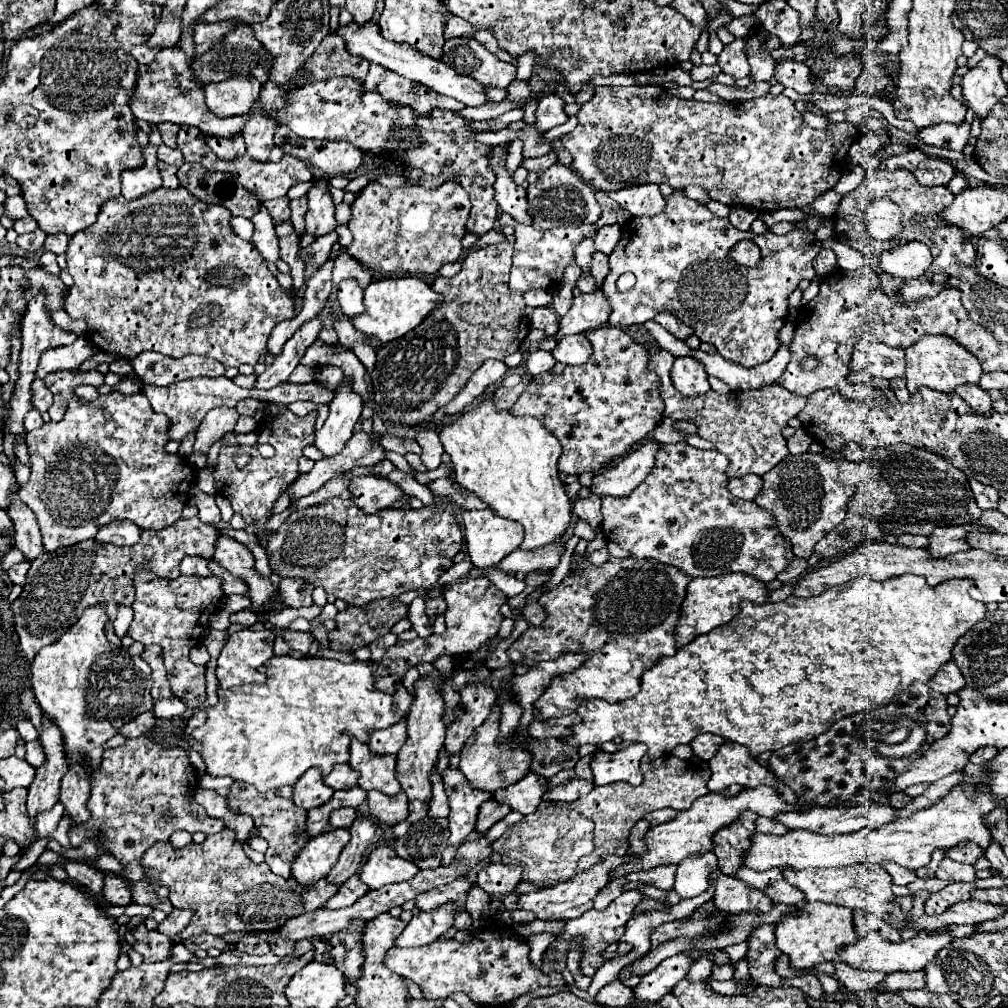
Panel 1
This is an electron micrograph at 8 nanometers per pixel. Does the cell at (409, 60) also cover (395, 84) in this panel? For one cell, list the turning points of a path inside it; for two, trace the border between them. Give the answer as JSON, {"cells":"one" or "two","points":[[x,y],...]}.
{"cells":"two","points":[[376,63],[377,66],[385,67],[385,70],[393,71],[426,87]]}

